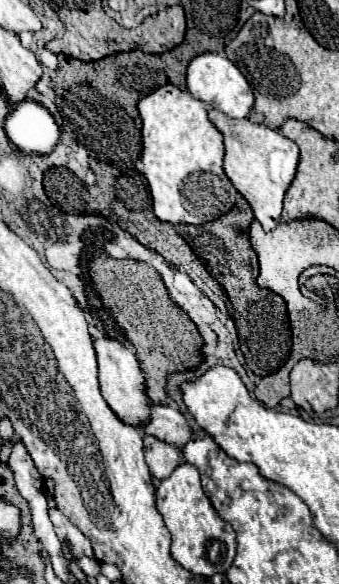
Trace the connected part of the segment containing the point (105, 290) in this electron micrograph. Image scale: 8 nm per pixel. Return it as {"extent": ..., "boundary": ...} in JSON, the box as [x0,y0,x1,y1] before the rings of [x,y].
{"extent":[89,255,203,405],"boundary":[[[97,255],[89,263],[89,277],[105,307],[111,309],[115,321],[125,329],[129,341],[137,349],[137,359],[147,375],[147,393],[153,403],[167,405],[167,377],[175,371],[197,369],[203,363],[203,337],[189,315],[169,297],[167,287],[157,269],[147,263]]]}

